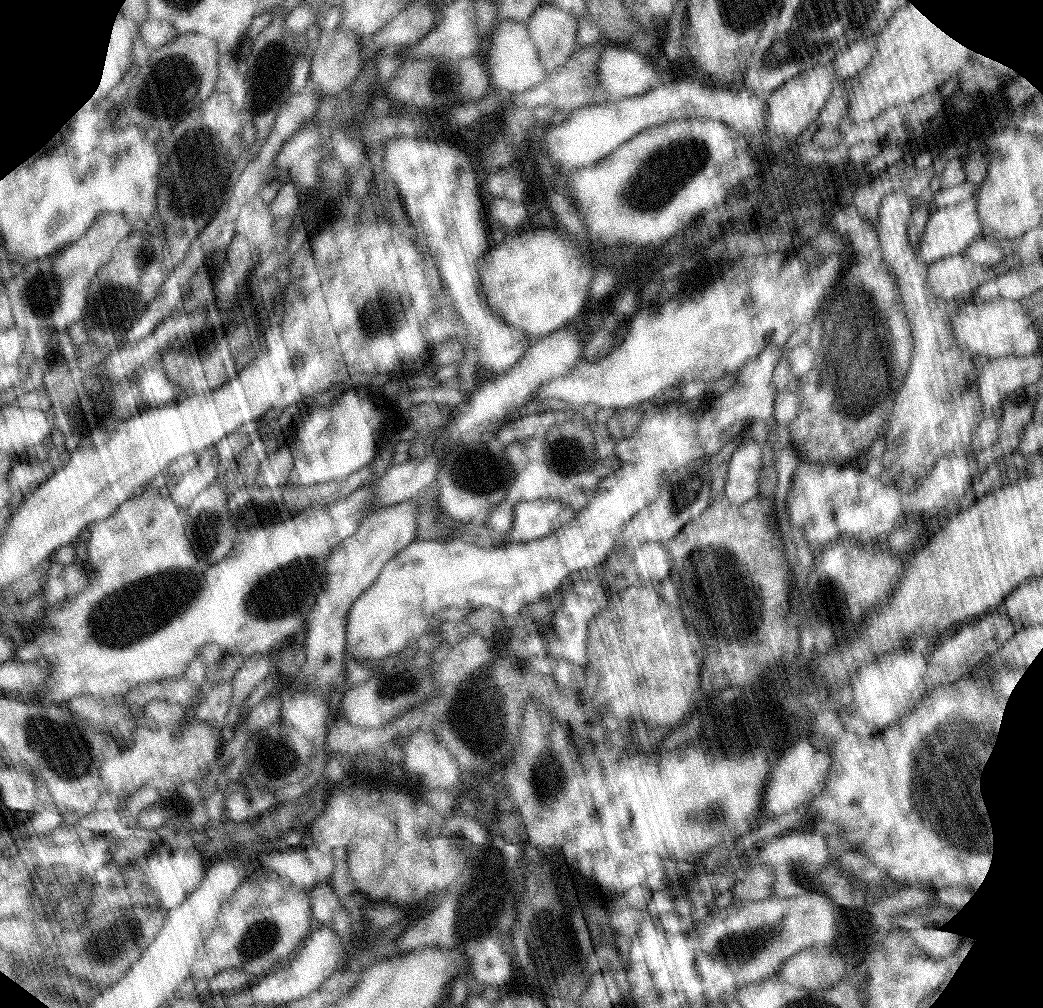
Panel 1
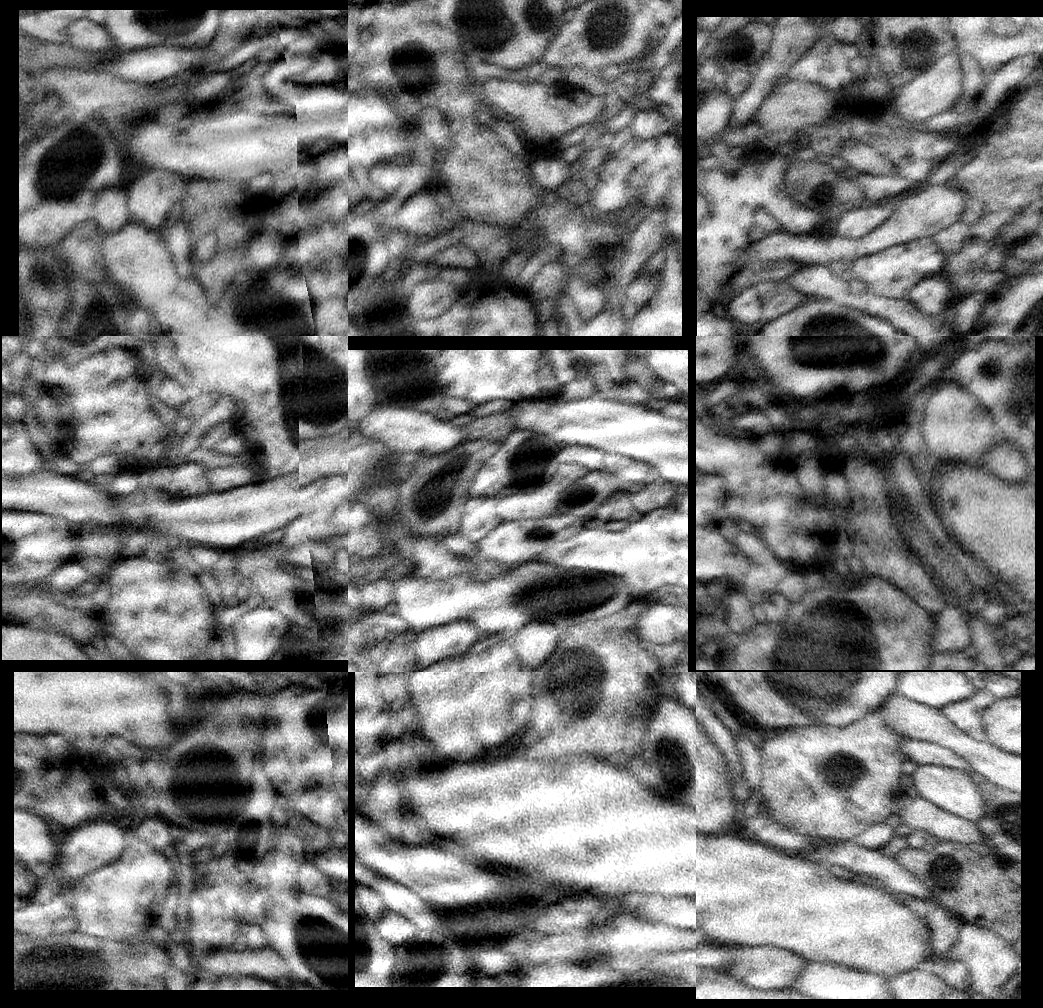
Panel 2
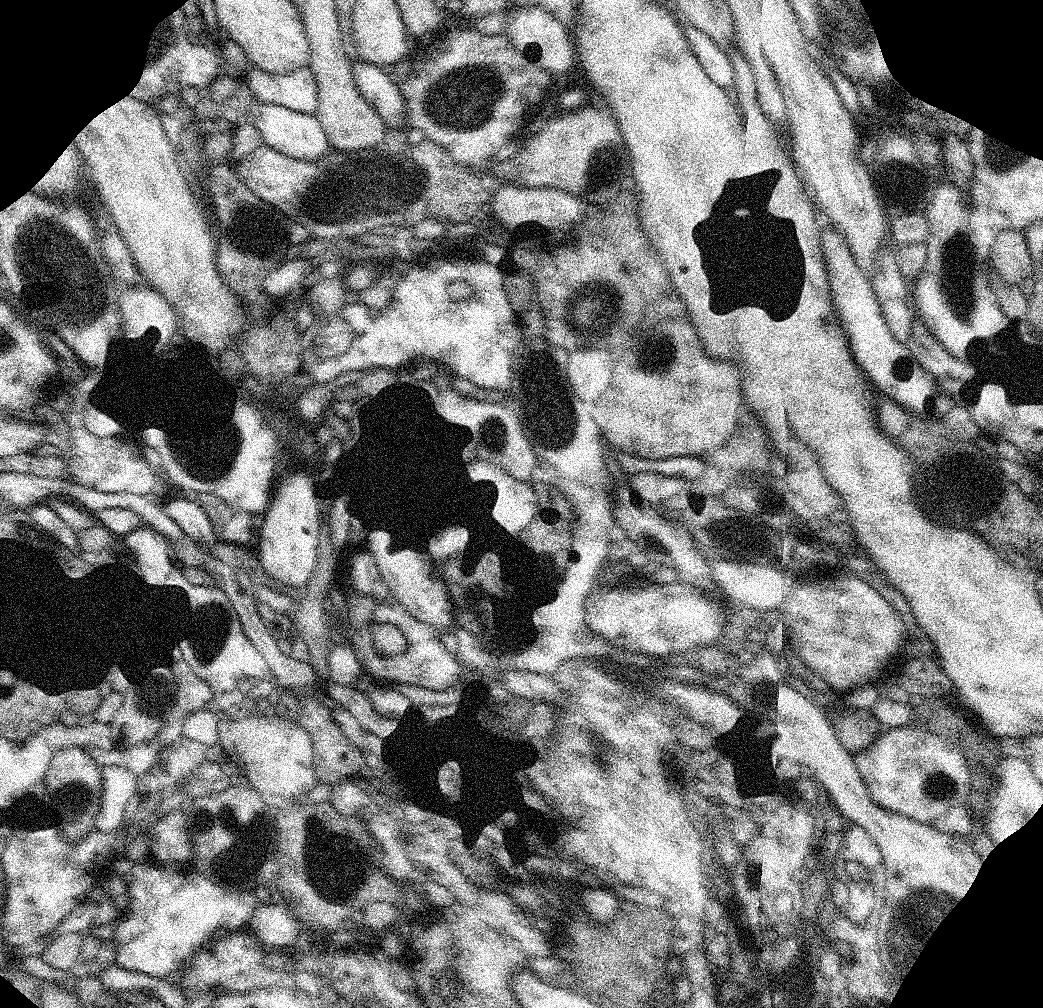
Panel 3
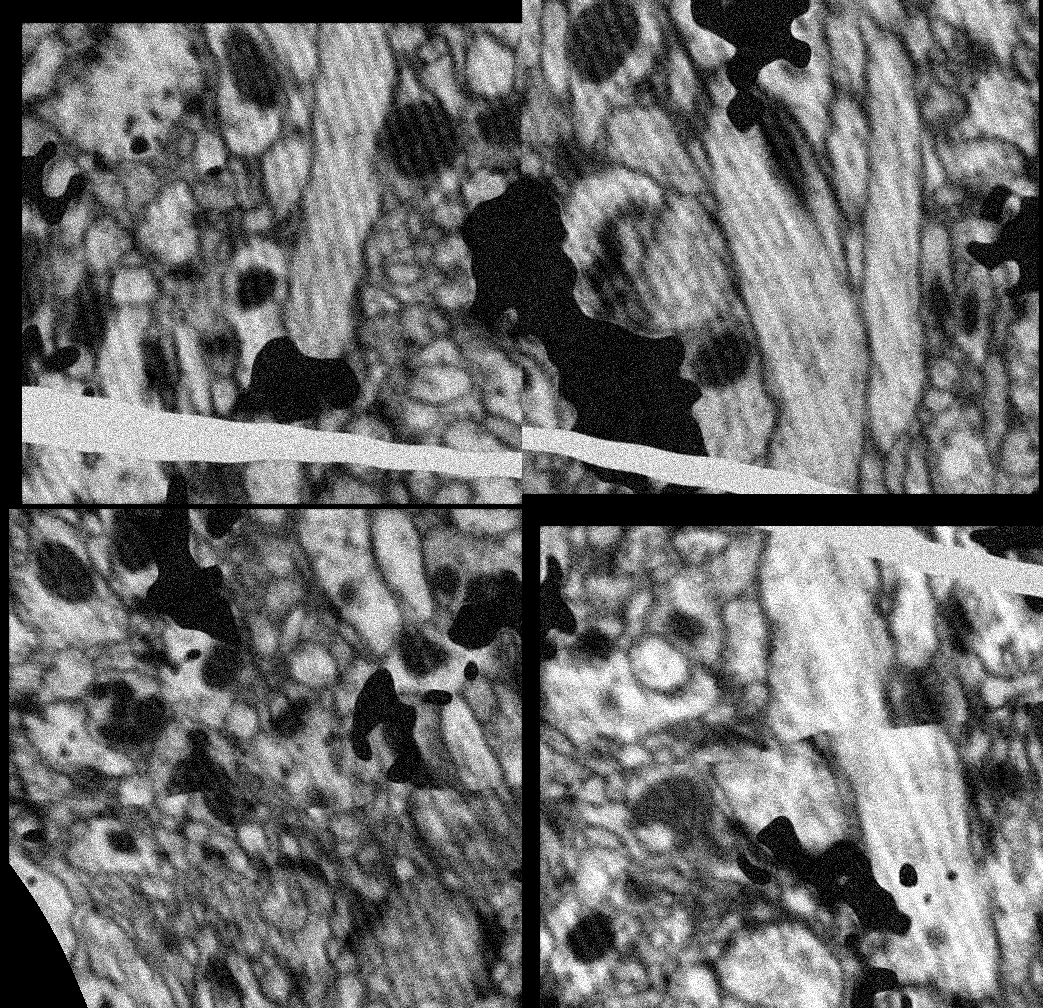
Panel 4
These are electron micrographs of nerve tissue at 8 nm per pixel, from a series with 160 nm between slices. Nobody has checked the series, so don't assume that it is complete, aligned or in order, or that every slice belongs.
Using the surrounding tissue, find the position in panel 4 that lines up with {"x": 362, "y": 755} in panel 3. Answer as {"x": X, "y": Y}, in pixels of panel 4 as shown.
{"x": 282, "y": 705}

